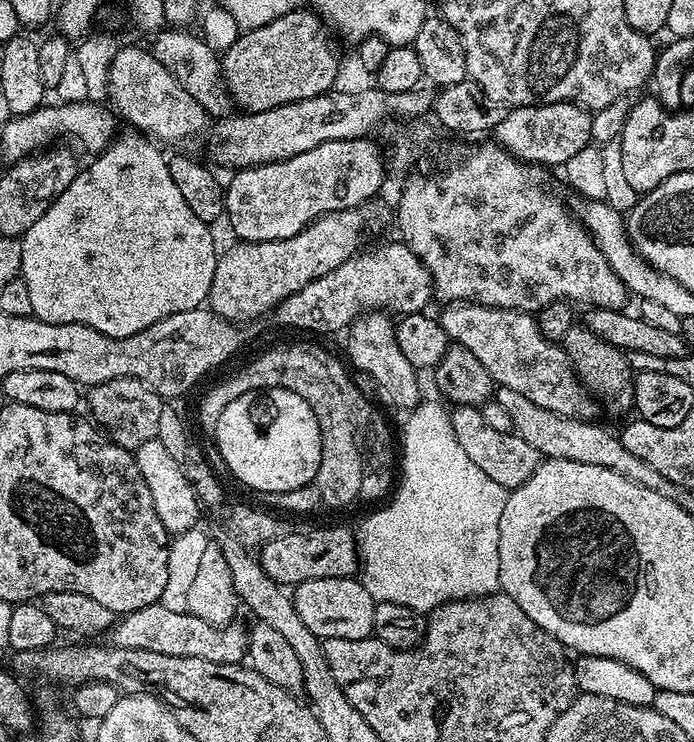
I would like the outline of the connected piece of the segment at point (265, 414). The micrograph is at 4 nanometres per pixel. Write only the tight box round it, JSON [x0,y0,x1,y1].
[214,387,320,494]

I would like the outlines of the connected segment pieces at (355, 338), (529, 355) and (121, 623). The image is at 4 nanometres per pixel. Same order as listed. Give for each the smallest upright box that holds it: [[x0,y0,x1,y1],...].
[[347,310,422,410],[438,302,589,418],[110,602,248,664]]

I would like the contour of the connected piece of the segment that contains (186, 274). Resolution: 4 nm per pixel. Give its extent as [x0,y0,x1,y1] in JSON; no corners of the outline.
[20,136,218,338]

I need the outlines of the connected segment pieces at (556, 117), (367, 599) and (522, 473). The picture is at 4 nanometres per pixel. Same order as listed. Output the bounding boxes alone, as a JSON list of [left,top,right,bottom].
[[494,104,593,166],[292,576,377,641],[450,406,541,490]]

